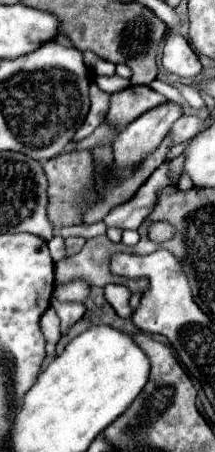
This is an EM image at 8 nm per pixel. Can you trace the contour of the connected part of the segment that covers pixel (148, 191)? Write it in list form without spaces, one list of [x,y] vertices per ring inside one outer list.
[[[168,163],[160,165],[150,177],[148,181],[136,191],[136,195],[118,205],[116,209],[112,209],[106,217],[104,223],[106,227],[118,227],[118,229],[138,229],[140,223],[144,221],[144,217],[148,217],[148,213],[152,211],[152,205],[156,205],[156,191],[170,185],[168,177]]]

